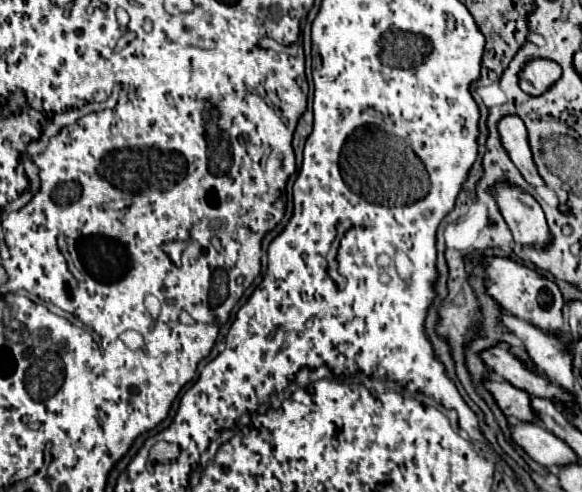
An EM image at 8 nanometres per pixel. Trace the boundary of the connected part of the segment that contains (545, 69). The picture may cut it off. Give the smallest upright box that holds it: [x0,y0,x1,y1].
[518,59,560,95]

